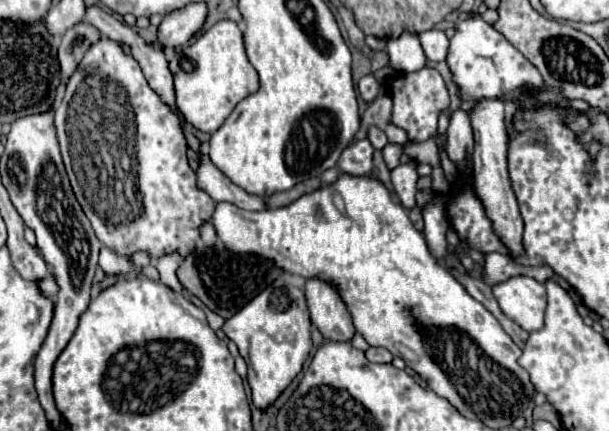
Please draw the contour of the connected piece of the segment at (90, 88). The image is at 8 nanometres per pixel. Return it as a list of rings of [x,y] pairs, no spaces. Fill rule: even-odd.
[[[101,37],[97,43],[93,43],[87,53],[83,55],[83,61],[79,63],[77,71],[69,77],[67,87],[65,87],[65,95],[61,99],[61,103],[55,107],[55,131],[57,131],[57,139],[59,139],[59,147],[61,147],[61,157],[67,169],[67,175],[71,179],[71,187],[73,193],[79,201],[79,205],[83,207],[85,215],[89,217],[97,237],[101,239],[101,243],[117,253],[135,253],[135,251],[147,251],[151,255],[151,259],[159,259],[161,255],[179,251],[183,257],[189,255],[189,251],[193,251],[195,241],[199,237],[199,227],[211,219],[213,213],[213,199],[209,199],[209,195],[205,195],[203,191],[197,191],[195,187],[195,171],[189,167],[187,163],[187,143],[185,137],[181,135],[181,125],[179,125],[179,117],[173,115],[173,111],[169,111],[169,107],[165,107],[165,103],[161,103],[161,99],[157,99],[157,93],[149,87],[139,63],[131,57],[125,55],[121,49],[121,43],[109,39],[109,37]],[[129,153],[135,155],[135,163],[133,163],[133,179],[129,175]]]

